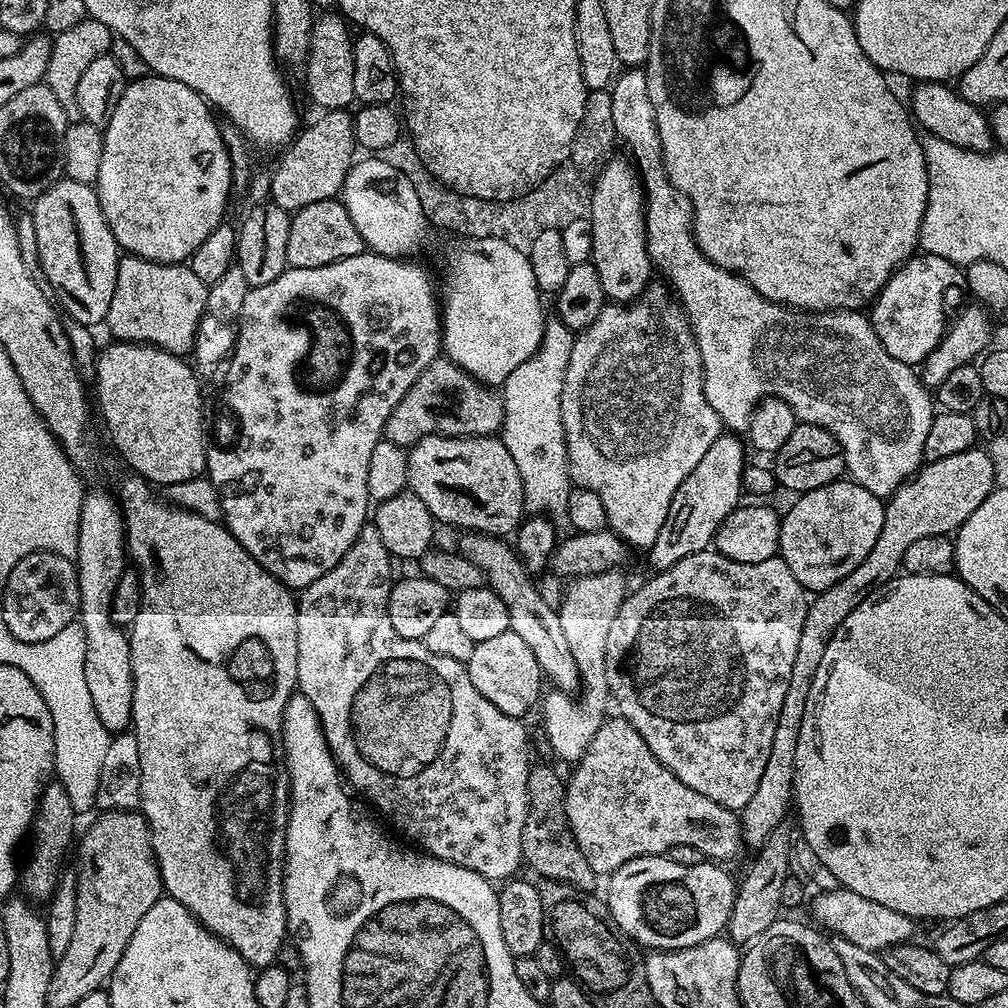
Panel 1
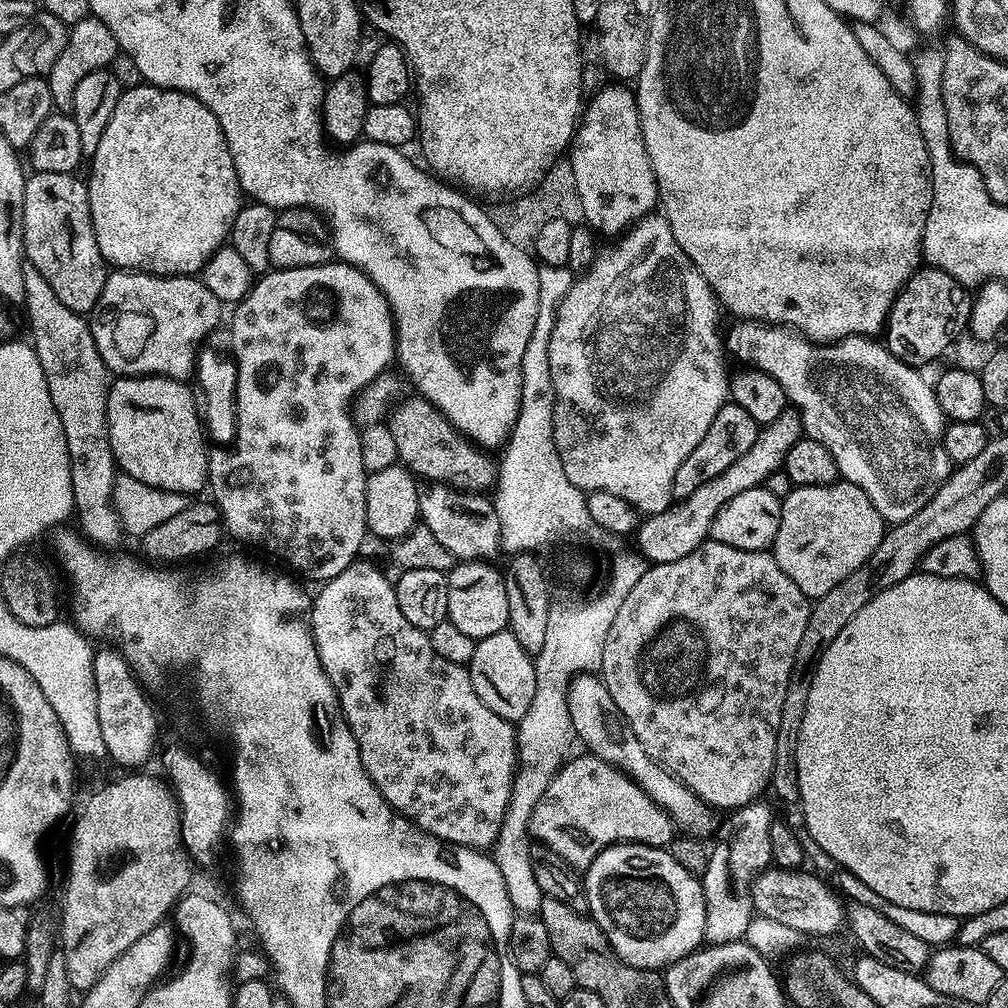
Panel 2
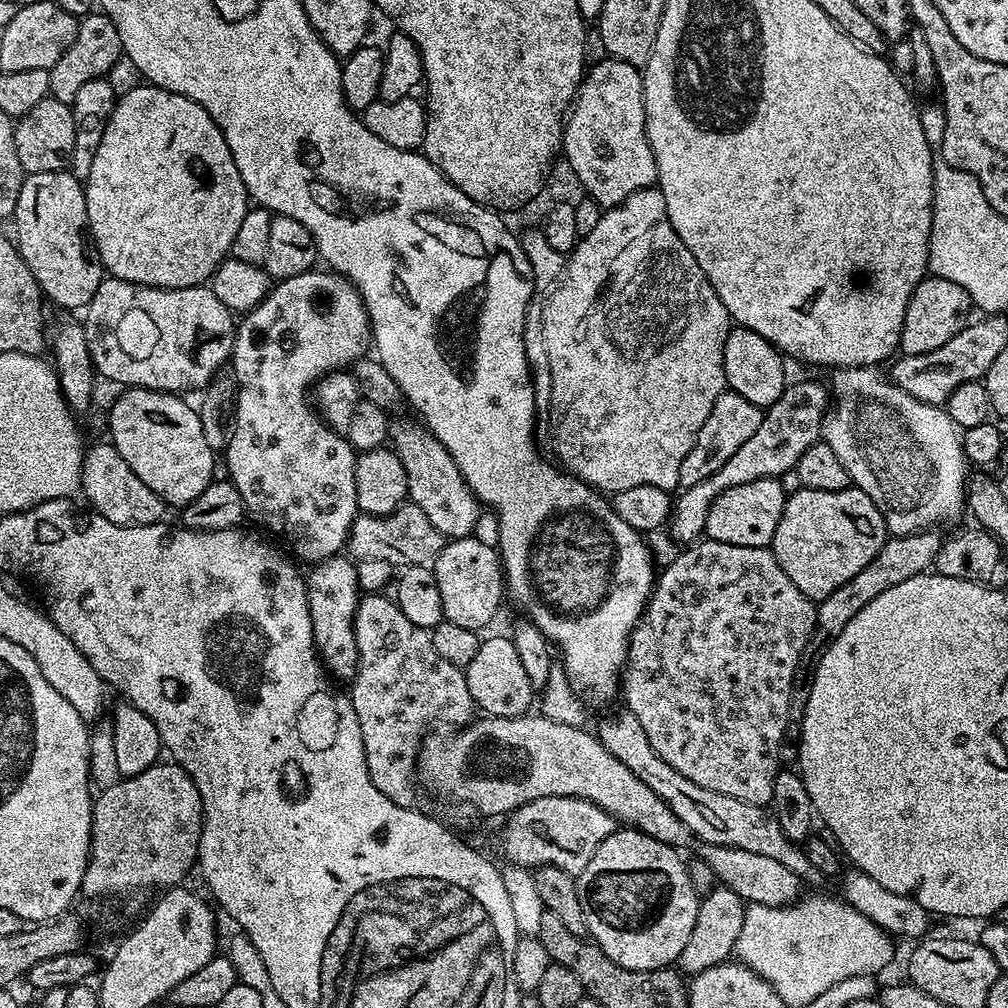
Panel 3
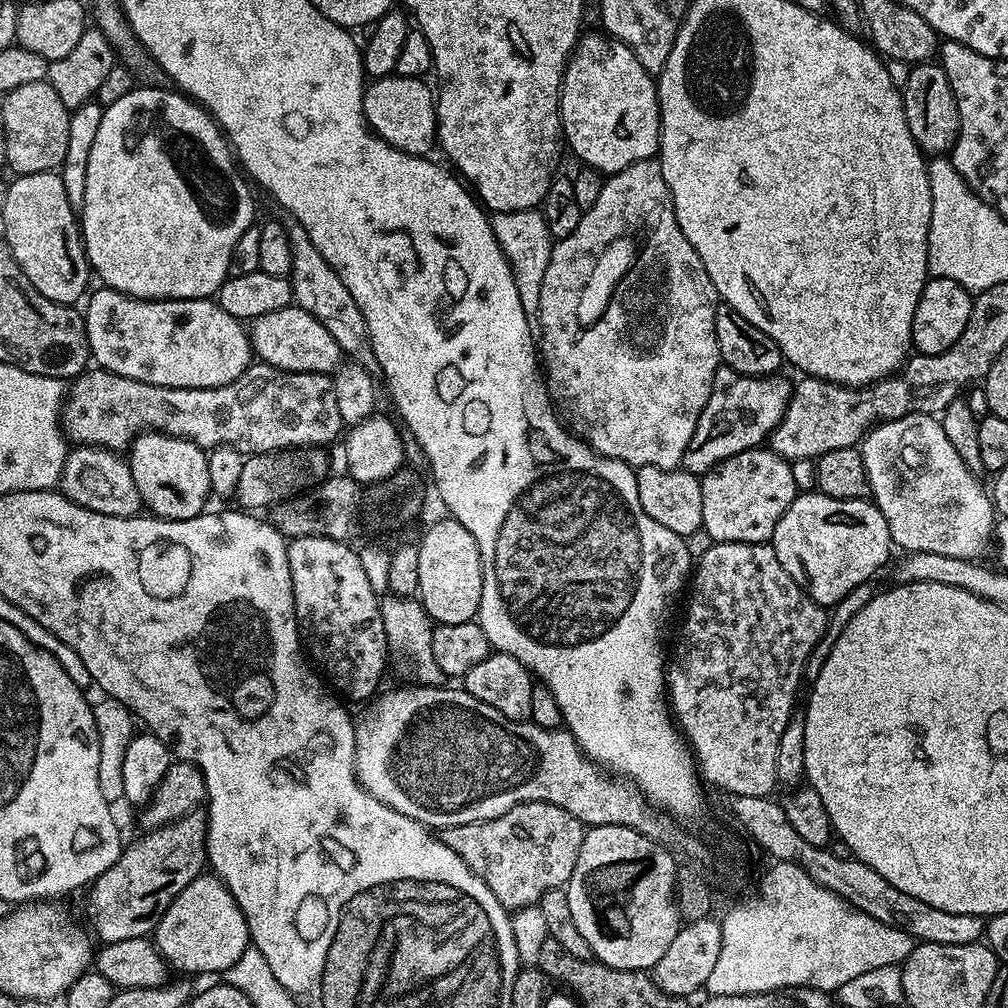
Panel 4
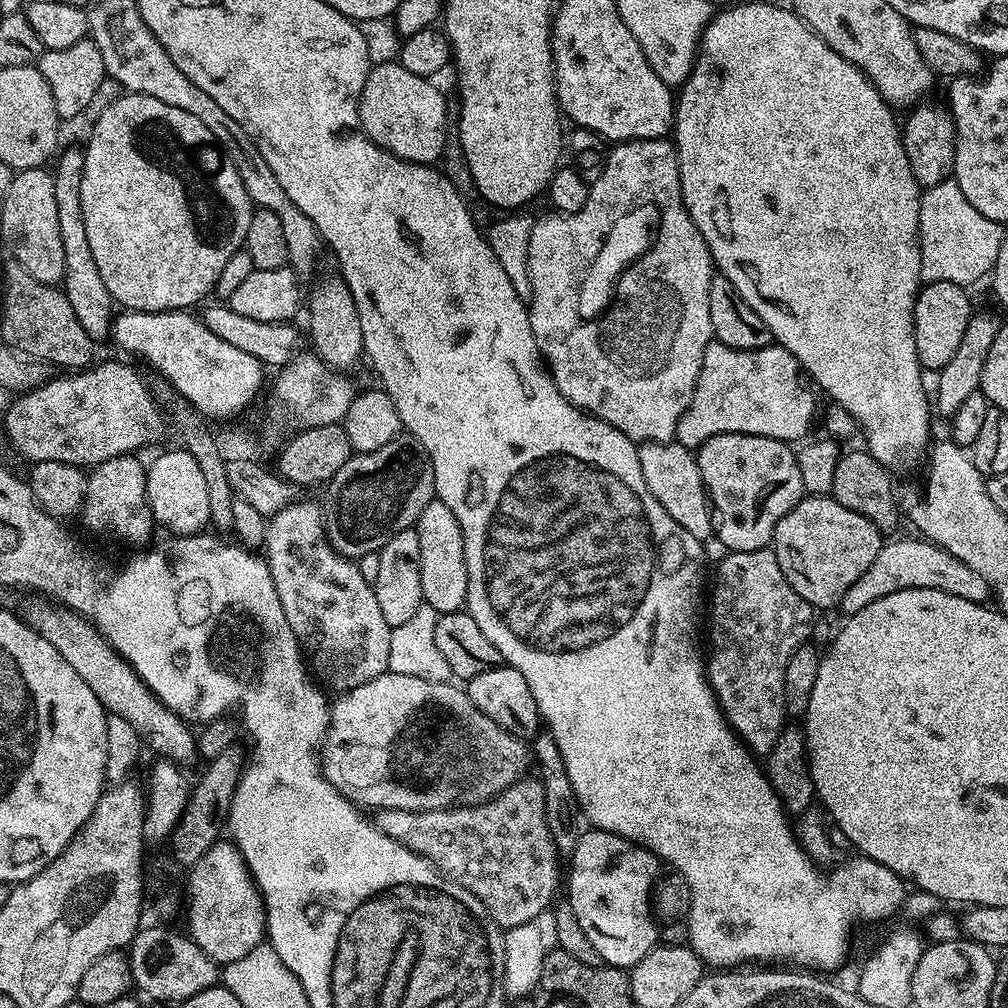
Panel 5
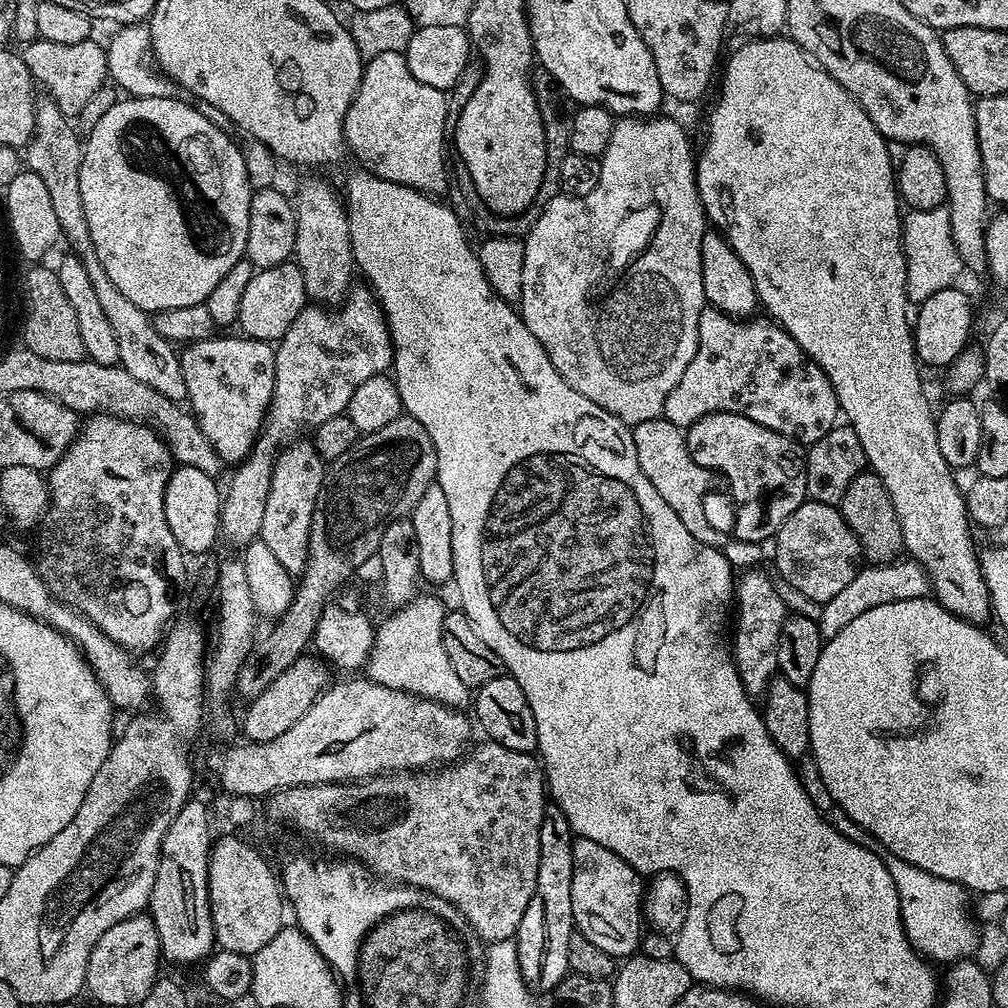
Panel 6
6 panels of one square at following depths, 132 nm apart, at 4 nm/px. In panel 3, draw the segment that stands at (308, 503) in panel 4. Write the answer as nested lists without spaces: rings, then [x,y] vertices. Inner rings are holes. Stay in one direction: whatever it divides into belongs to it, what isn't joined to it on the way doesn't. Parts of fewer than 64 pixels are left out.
[[[405,502],[389,516],[357,515],[352,523],[351,534],[348,535],[346,548],[353,559],[384,560],[395,568],[405,568],[410,565],[426,566],[433,563],[445,543],[445,537],[434,529],[422,508],[414,503]]]

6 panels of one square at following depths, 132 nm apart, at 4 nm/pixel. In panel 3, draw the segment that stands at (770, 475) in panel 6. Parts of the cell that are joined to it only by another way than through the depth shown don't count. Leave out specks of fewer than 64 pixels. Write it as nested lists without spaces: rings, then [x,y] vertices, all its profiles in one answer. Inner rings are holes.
[[[762,478],[740,486],[730,486],[730,490],[714,498],[706,518],[704,536],[709,540],[726,542],[730,546],[767,548],[774,538],[774,530],[778,530],[785,499],[786,494],[776,478]]]

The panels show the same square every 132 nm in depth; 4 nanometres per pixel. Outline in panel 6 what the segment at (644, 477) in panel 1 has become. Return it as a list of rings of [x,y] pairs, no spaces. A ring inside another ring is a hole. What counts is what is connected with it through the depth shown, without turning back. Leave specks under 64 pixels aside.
[[[653,114],[647,118],[626,116],[617,119],[613,126],[613,134],[610,135],[609,145],[606,146],[603,155],[599,157],[600,177],[598,178],[598,186],[594,186],[594,190],[590,190],[590,194],[585,196],[556,194],[552,201],[547,201],[544,204],[538,222],[534,222],[534,226],[529,230],[528,235],[523,237],[524,265],[522,266],[522,290],[518,301],[518,311],[525,326],[530,330],[530,334],[534,334],[534,338],[538,338],[538,342],[546,350],[550,362],[554,362],[554,370],[558,370],[558,374],[562,374],[562,378],[566,382],[570,382],[570,386],[574,386],[574,390],[578,390],[578,394],[590,398],[590,402],[602,406],[602,410],[614,414],[623,424],[629,426],[663,417],[666,394],[670,394],[670,390],[674,390],[674,386],[678,386],[682,374],[686,374],[686,366],[690,366],[690,358],[694,358],[694,354],[698,350],[698,318],[706,306],[704,291],[702,290],[702,238],[706,231],[706,217],[700,195],[696,189],[694,148],[692,152],[692,144],[688,141],[683,126],[678,121],[671,120],[670,117],[664,115]],[[642,202],[664,202],[666,216],[672,216],[672,218],[678,220],[678,226],[672,226],[672,242],[664,242],[664,258],[642,258],[638,264],[628,264],[626,270],[618,276],[608,300],[600,308],[586,308],[584,286],[592,280],[592,274],[598,274],[598,264],[604,260],[604,246],[606,246],[606,242],[612,240],[612,230],[614,230],[616,222],[620,220],[620,216],[628,208],[638,206]]]

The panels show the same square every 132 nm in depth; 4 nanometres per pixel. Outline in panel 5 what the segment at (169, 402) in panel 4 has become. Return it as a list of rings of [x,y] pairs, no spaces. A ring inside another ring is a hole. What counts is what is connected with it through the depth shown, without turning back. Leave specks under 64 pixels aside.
[[[108,360],[105,364],[99,362],[93,363],[91,366],[73,371],[71,374],[60,374],[55,378],[50,378],[45,384],[41,384],[38,388],[25,391],[23,394],[9,403],[8,408],[2,413],[4,420],[4,432],[8,435],[8,440],[12,443],[12,448],[20,456],[25,456],[28,462],[66,462],[77,466],[95,466],[106,462],[110,458],[118,458],[119,456],[127,456],[129,454],[139,453],[139,448],[144,448],[147,444],[152,444],[164,432],[164,416],[160,413],[160,408],[156,405],[156,400],[152,397],[152,392],[148,389],[148,384],[131,368],[128,364],[119,364],[116,360]]]

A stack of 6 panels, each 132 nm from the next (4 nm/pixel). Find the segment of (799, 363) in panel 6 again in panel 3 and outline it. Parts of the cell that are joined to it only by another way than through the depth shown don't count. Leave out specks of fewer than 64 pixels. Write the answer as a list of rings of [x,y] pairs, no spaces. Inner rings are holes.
[[[725,390],[718,398],[718,402],[714,402],[714,410],[710,410],[710,418],[702,422],[702,430],[698,430],[698,438],[694,438],[694,446],[690,446],[690,454],[682,458],[682,470],[678,470],[679,487],[685,489],[698,486],[698,482],[702,482],[702,478],[710,478],[714,470],[722,470],[722,465],[754,435],[754,430],[758,430],[763,417],[763,411],[758,406],[754,406],[754,402],[746,402],[742,394]]]

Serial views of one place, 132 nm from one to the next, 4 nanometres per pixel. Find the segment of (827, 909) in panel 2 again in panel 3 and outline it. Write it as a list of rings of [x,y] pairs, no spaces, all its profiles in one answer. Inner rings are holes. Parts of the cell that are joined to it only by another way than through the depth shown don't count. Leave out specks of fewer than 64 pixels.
[[[700,842],[695,846],[697,847],[695,855],[702,862],[706,862],[710,870],[714,870],[717,881],[723,887],[734,890],[734,894],[738,894],[748,904],[783,908],[801,899],[800,877],[794,874],[794,870],[786,870],[786,866],[782,866],[782,862],[777,862],[775,858],[766,858],[762,854],[750,854],[750,850],[731,848],[721,844]]]

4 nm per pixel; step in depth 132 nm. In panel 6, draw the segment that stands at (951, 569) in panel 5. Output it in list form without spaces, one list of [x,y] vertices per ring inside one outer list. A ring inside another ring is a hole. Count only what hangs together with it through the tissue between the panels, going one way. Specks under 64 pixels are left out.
[[[901,558],[893,560],[891,564],[869,563],[861,567],[860,571],[854,574],[854,579],[819,609],[818,623],[821,637],[836,636],[838,630],[850,626],[854,618],[866,614],[866,610],[874,610],[874,606],[886,606],[886,602],[902,602],[906,598],[922,598],[928,596],[929,592],[926,570],[914,559]]]

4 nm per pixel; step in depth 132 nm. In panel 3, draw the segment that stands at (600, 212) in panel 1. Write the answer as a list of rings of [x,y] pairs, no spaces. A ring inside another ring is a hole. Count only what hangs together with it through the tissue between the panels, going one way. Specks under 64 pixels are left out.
[[[603,58],[584,73],[576,99],[562,128],[563,154],[579,172],[587,199],[607,210],[626,202],[630,194],[653,187],[656,159],[646,134],[644,78],[630,62]]]

